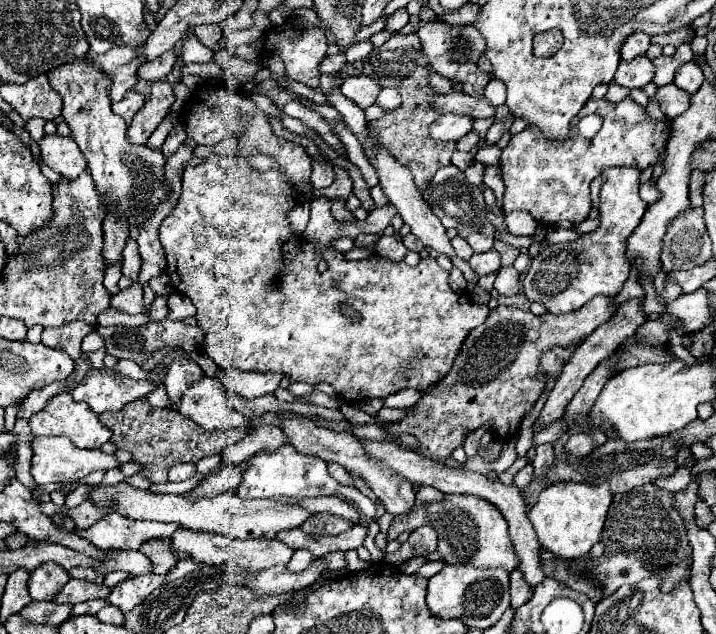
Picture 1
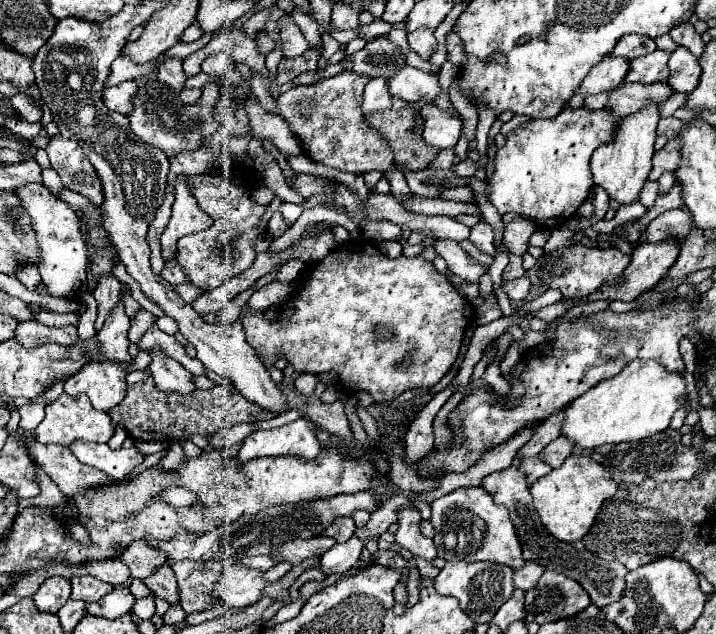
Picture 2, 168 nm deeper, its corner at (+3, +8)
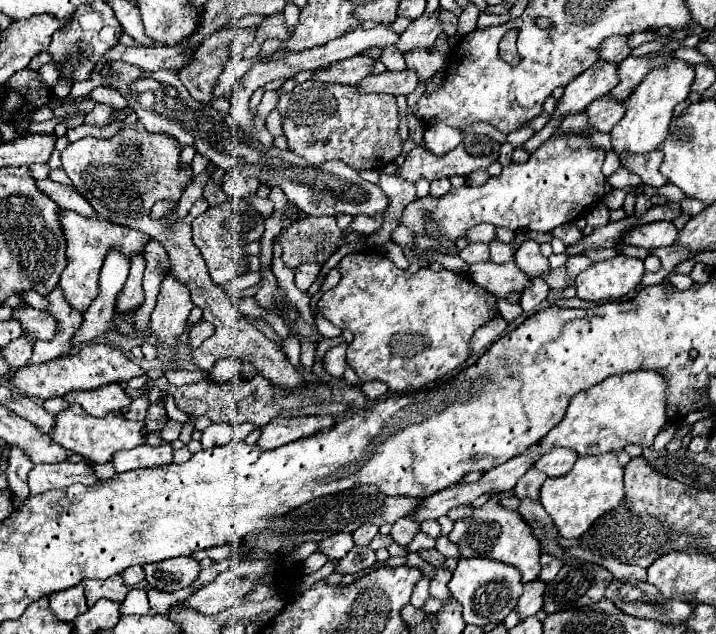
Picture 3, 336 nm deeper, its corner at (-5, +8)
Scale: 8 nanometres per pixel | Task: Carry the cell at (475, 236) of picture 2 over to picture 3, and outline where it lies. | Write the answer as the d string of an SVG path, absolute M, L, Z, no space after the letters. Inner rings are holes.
M494 239L490 243L490 259L494 263L508 263L508 261L514 261L514 249L498 239Z

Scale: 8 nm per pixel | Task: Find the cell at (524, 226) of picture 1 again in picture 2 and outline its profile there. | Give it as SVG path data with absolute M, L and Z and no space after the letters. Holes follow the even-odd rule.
M516 217L512 223L506 225L504 229L504 243L506 247L516 253L524 255L528 249L528 239L536 231L536 223L528 217Z

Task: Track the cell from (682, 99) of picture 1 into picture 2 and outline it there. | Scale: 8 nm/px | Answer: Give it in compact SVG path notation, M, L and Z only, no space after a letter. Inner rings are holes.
M622 83L610 93L606 107L614 117L628 117L648 103L664 103L674 95L670 83Z

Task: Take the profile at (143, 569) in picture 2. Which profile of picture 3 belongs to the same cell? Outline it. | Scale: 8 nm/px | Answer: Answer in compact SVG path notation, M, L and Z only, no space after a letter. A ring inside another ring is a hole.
M176 557L176 559L164 559L164 563L144 565L144 571L146 581L152 589L172 593L194 583L200 573L200 565L192 557Z

